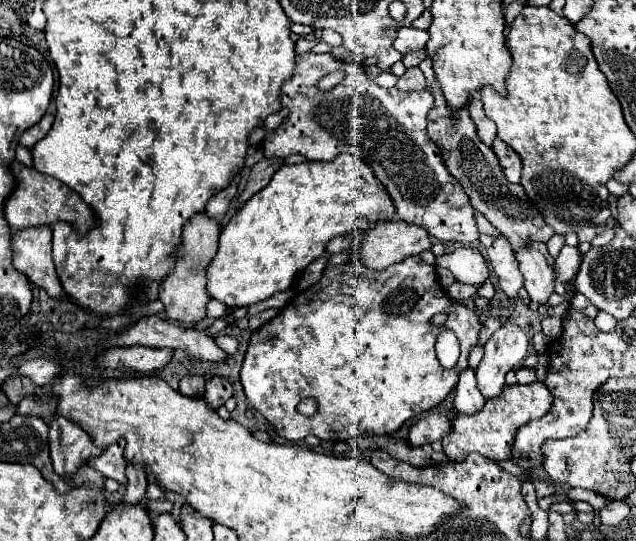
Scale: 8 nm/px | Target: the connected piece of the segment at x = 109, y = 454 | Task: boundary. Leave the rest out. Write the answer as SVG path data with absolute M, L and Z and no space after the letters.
M119 440L119 442L107 446L101 456L93 458L91 466L95 470L99 470L105 478L113 478L119 484L125 484L127 482L127 476L125 476L127 460L123 456L123 450L125 450L125 440Z

